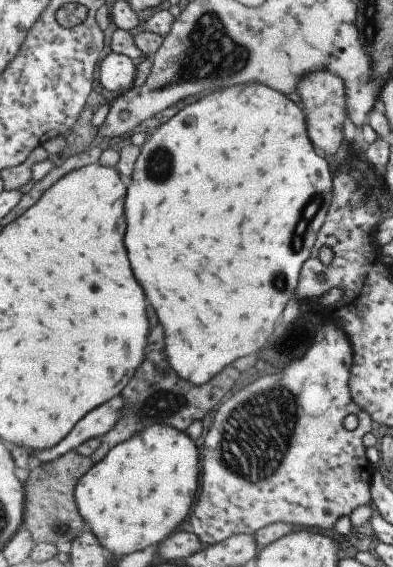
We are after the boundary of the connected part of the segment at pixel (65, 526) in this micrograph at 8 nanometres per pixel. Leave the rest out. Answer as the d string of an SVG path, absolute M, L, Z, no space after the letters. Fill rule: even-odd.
M73 450L66 453L59 460L43 463L37 466L29 473L29 478L25 482L26 487L26 507L23 526L28 528L31 525L31 531L37 529L37 533L32 533L37 544L41 542L51 543L74 543L77 537L88 530L87 519L80 512L76 497L76 485L80 479L92 468L94 459L92 456L86 456L79 453L79 450ZM28 501L35 501L41 505L31 505ZM35 509L39 515L37 523L35 519Z

